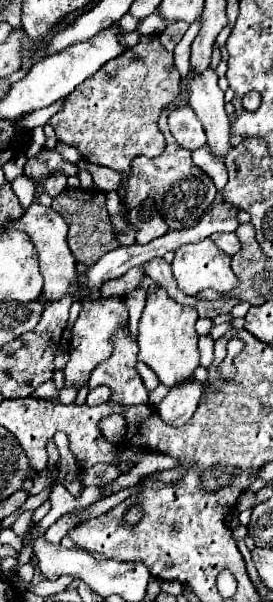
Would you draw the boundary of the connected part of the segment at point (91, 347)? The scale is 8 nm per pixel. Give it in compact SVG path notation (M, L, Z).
M108 297L108 299L80 299L82 303L82 311L72 327L72 339L70 339L70 361L64 367L66 373L66 387L70 385L86 385L90 379L92 369L96 367L96 363L108 359L108 355L112 353L112 343L110 337L114 335L116 327L122 327L128 323L128 309L124 305L124 301L120 297Z

